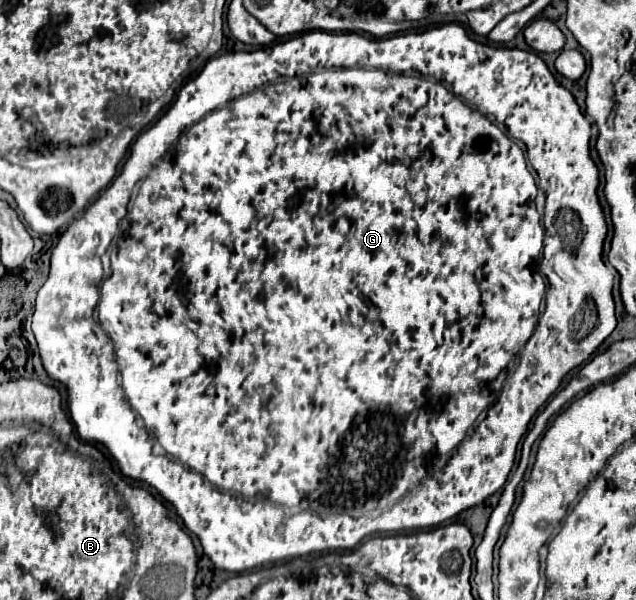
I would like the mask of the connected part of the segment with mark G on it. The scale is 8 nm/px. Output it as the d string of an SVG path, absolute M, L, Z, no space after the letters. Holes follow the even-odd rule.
M444 24L444 26L434 26L434 28L430 28L430 30L424 30L424 32L418 32L418 34L416 34L416 32L408 32L408 34L394 34L394 36L388 36L388 38L376 38L376 40L370 40L370 38L366 38L366 36L362 36L362 34L330 34L330 32L320 32L320 30L316 30L316 32L308 32L308 34L302 34L302 36L296 36L296 38L292 38L292 40L288 40L288 42L280 42L280 44L274 44L274 46L266 46L266 48L260 48L260 50L252 50L252 52L230 52L230 54L224 54L224 56L218 56L218 58L212 58L212 60L210 60L210 62L208 62L208 64L206 64L206 66L204 66L204 68L202 68L202 72L200 72L200 74L196 74L196 76L194 76L194 78L190 78L190 80L188 80L188 82L186 82L186 84L184 84L184 86L182 86L182 88L180 88L180 92L178 92L178 96L176 96L176 102L174 102L174 104L172 104L172 106L170 106L170 108L168 108L168 110L166 110L166 114L164 114L164 116L162 116L162 118L160 118L160 120L158 120L158 122L154 122L154 124L152 124L152 126L150 126L150 128L148 128L148 130L146 130L146 132L142 132L142 134L140 134L140 136L138 136L138 140L136 140L136 142L134 142L134 144L132 144L132 148L130 148L130 156L128 156L128 158L126 158L126 162L124 162L124 166L122 166L122 172L120 172L120 174L118 174L118 178L116 178L116 180L114 180L114 182L112 182L112 184L110 184L110 186L108 186L108 188L106 188L106 190L104 190L104 192L102 192L102 194L100 194L100 196L98 196L98 198L96 198L96 200L94 200L94 202L92 202L92 204L90 204L90 206L88 206L88 208L86 208L86 210L84 210L84 212L82 212L82 216L80 216L80 218L76 218L76 220L74 220L74 222L72 222L72 224L70 224L70 226L68 226L68 230L66 230L66 232L64 232L64 234L62 234L62 236L60 236L60 240L58 240L58 244L56 244L56 248L54 248L54 250L52 250L52 258L50 258L50 276L48 276L48 280L46 280L46 284L44 284L44 286L42 286L42 288L40 288L40 292L38 292L38 296L36 296L36 306L34 306L34 316L32 316L32 330L34 330L34 336L36 336L36 342L38 342L38 350L40 350L40 358L42 358L42 366L44 366L44 370L46 370L46 372L48 372L48 376L50 376L50 378L52 378L52 380L56 380L56 382L60 382L60 384L64 384L64 386L66 386L66 394L68 394L68 412L70 412L70 418L72 418L72 422L74 422L74 426L76 426L76 430L78 430L78 434L80 434L80 438L82 438L82 440L86 440L86 442L100 442L100 444L104 444L104 446L106 446L106 448L108 448L108 452L110 452L110 454L112 454L112 456L114 456L114 460L116 460L116 462L118 462L118 468L120 468L120 472L122 472L122 474L124 474L124 476L128 476L128 478L132 478L132 480L138 480L138 482L144 482L144 484L146 484L146 486L152 486L152 488L154 488L154 490L158 490L158 494L160 494L160 496L164 496L164 500L168 500L168 502L170 502L170 504L172 504L172 506L174 506L174 510L176 510L176 514L178 514L178 516L180 516L180 518L182 518L182 522L184 522L184 526L186 526L186 528L188 528L188 530L190 530L190 532L192 532L192 534L196 534L196 536L198 536L198 540L200 540L200 544L202 544L202 548L204 548L204 554L206 554L206 556L208 556L208 558L210 558L210 560L212 560L212 562L214 562L214 566L218 566L218 568L222 568L222 570L228 570L228 572L236 572L236 574L240 574L240 572L246 572L246 570L256 570L256 568L262 568L262 566L268 566L268 564L276 564L276 562L280 562L280 560L286 560L286 558L300 558L300 556L308 556L308 554L322 554L322 552L334 552L334 550L354 550L354 548L356 548L356 546L358 546L358 542L360 542L360 540L364 540L364 538L366 538L366 536L372 536L372 534L376 534L376 532L410 532L410 530L422 530L422 528L432 528L432 526L440 526L440 524L442 524L442 522L446 522L446 520L450 520L450 518L454 518L454 516L456 516L456 514L460 514L460 512L464 512L464 510L468 510L468 508L474 508L474 506L480 506L480 504L484 504L484 502L486 502L486 500L488 500L488 498L490 498L490 496L492 496L492 494L494 494L494 492L498 492L498 490L500 490L500 488L502 488L502 486L504 486L504 482L506 482L506 478L508 478L508 474L510 474L510 470L512 470L512 466L514 466L514 456L516 456L516 446L518 446L518 442L520 442L520 438L522 438L522 436L524 436L524 432L526 432L526 430L528 430L528 422L530 422L530 420L532 420L532 418L534 418L534 416L536 416L536 412L538 412L538 410L540 410L540 406L542 406L542 404L544 404L544 402L546 402L546 400L548 400L548 398L550 398L550 396L552 396L552 394L554 394L554 392L556 392L556 390L558 390L558 388L560 388L560 384L562 384L562 378L564 378L564 376L566 376L566 374L568 374L568 372L570 372L570 370L572 370L572 368L576 368L576 366L580 366L580 364L584 364L584 362L586 362L586 360L588 360L588 358L590 358L590 356L592 356L592 354L594 354L594 352L596 352L596 350L598 350L598 346L600 346L600 344L602 344L602 342L604 342L604 340L606 340L606 338L608 338L608 336L610 336L610 334L612 334L612 330L614 330L614 328L616 328L616 316L614 316L614 300L612 300L612 284L614 284L614 282L612 282L612 280L614 280L614 276L612 276L612 274L610 274L610 270L608 270L608 268L606 268L606 266L604 266L604 260L602 260L602 248L604 248L604 240L606 240L606 232L608 232L608 226L606 226L606 218L604 218L604 212L602 212L602 206L600 206L600 200L598 200L598 184L600 184L600 180L598 180L598 168L596 168L596 164L594 164L594 162L592 162L592 158L590 158L590 146L588 146L588 142L590 142L590 122L588 122L588 120L586 120L586 118L584 118L584 114L582 114L582 112L580 112L580 108L578 108L578 104L576 104L576 100L574 100L574 96L572 96L572 94L570 94L570 92L568 92L568 90L566 90L566 88L564 88L564 86L562 86L562 84L560 84L560 82L558 82L558 80L556 80L556 78L554 78L554 74L552 74L552 72L550 72L550 70L548 70L548 66L546 66L546 64L544 64L544 60L542 60L542 58L540 58L540 56L538 56L538 54L532 54L532 52L528 52L528 50L518 50L518 48L500 48L500 46L490 46L490 44L482 44L482 42L476 42L476 40L472 40L472 38L470 38L470 36L468 36L468 34L466 34L466 30L464 30L464 28L462 28L462 26L460 26L460 24ZM318 68L324 68L324 72L320 72L320 74L318 74L318 72L308 72L308 70L318 70ZM404 72L418 72L418 74L422 74L422 76L430 76L430 78L416 78L416 76L412 76L412 74L404 74ZM488 116L494 116L494 120L496 120L496 122L498 122L498 124L504 124L504 126L506 126L506 130L508 130L508 134L510 134L510 136L506 136L506 134L504 134L504 132L502 132L502 130L500 130L500 128L498 128L498 126L496 126L496 124L494 124L494 122L492 122L492 120L490 120L490 118L488 118ZM512 138L516 138L516 140L520 140L520 142L524 142L524 144L526 144L526 150L528 150L528 160L530 160L530 164L532 164L532 168L534 168L534 170L536 170L536 174L538 174L538 186L540 186L540 188L542 188L542 190L544 190L544 194L546 194L546 208L544 208L544 228L546 228L546 236L544 236L544 230L542 230L542 226L540 226L540 216L538 216L538 212L536 212L536 206L534 206L534 198L536 198L536 184L534 184L534 178L532 178L532 174L530 174L530 172L528 172L528 168L526 168L526 158L524 158L524 152L522 152L522 150L520 150L520 148L518 148L518 144L516 144L516 142L514 142L514 140L512 140ZM122 218L128 218L128 220L130 220L130 228L128 228L128 232L126 232L126 234L124 234L124 236L122 236L122 238L120 238L120 240L118 240L118 244L116 244L116 246L114 246L114 252L112 252L112 266L110 266L110 268L112 268L112 272L110 272L110 276L108 276L108 278L106 278L106 280L104 280L104 282L102 282L102 262L100 262L100 258L102 258L102 254L104 254L104 252L106 252L106 250L107 250L107 249L108 249L108 246L110 246L110 243L111 243L111 242L112 242L112 238L114 238L114 234L116 234L116 232L118 232L118 224L120 224L120 222L121 222L121 221L120 221L120 220L122 220ZM542 240L544 240L544 258L542 258L542 272L544 272L544 274L546 274L546 278L548 278L548 290L546 290L546 284L544 284L544 280L542 280L542 276L540 276L540 270L538 270L538 264L540 264L540 252L542 252ZM544 292L546 292L546 310L544 310L544 314L542 314L542 318L540 318L540 322L538 322L538 314L540 314L540 302L542 302L542 298L544 298ZM96 304L98 304L98 310L100 310L100 324L102 324L102 326L100 326L100 324L98 324L98 322L94 322L94 318L92 318L92 314L94 314L94 308L96 308ZM520 348L522 348L522 358L520 358L520 364L518 364L518 368L516 368L516 372L514 372L514 374L512 374L512 376L508 376L508 372L510 372L510 370L512 370L512 366L514 366L514 358L516 358L516 354L518 354L518 352L520 352ZM488 406L492 406L492 408L490 408L490 410L488 410L488 414L486 414L486 418L484 418L484 420L482 420L482 422L480 422L480 424L478 424L478 426L476 426L476 428L474 428L474 430L472 430L472 434L470 434L470 438L468 438L468 440L464 440L464 438L466 438L466 430L468 430L468 428L470 428L470 426L472 426L472 424L474 424L474 422L476 422L476 418L478 418L478 416L480 416L480 412L482 412L482 410L484 410L484 408L488 408ZM400 422L402 422L402 424L404 424L404 426L402 426L402 428L404 428L404 430L402 430L402 438L404 438L404 440L402 440L402 438L400 438L400 436L398 436L398 428L400 428ZM426 454L434 454L434 456L436 456L436 458L434 458L434 462L438 462L438 464L436 464L436 466L440 466L440 468L442 468L442 466L444 466L444 464L446 464L446 466L444 466L444 468L442 468L442 472L436 472L436 474L430 474L430 472L432 472L432 468L430 468L430 464L422 464L422 466L418 466L418 468L416 468L416 470L418 470L418 472L420 472L420 476L426 476L426 478L424 478L424 480L422 480L422 484L414 484L414 462L416 462L416 460L414 460L414 458L418 458L418 456L420 456L420 458L422 458L422 456L426 456Z

